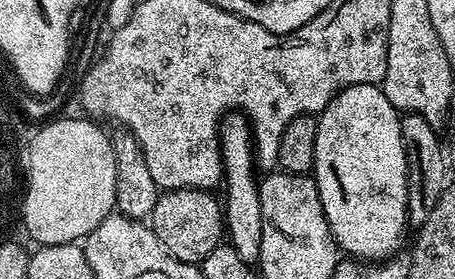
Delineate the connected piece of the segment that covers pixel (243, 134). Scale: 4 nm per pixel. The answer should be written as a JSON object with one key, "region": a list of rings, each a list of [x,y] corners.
{"region":[[[232,111],[221,120],[218,130],[220,138],[220,162],[224,165],[222,178],[222,208],[224,211],[224,228],[227,244],[242,255],[249,263],[260,260],[262,247],[262,203],[260,202],[260,181],[258,166],[252,143],[252,126],[247,117],[239,111]]]}

